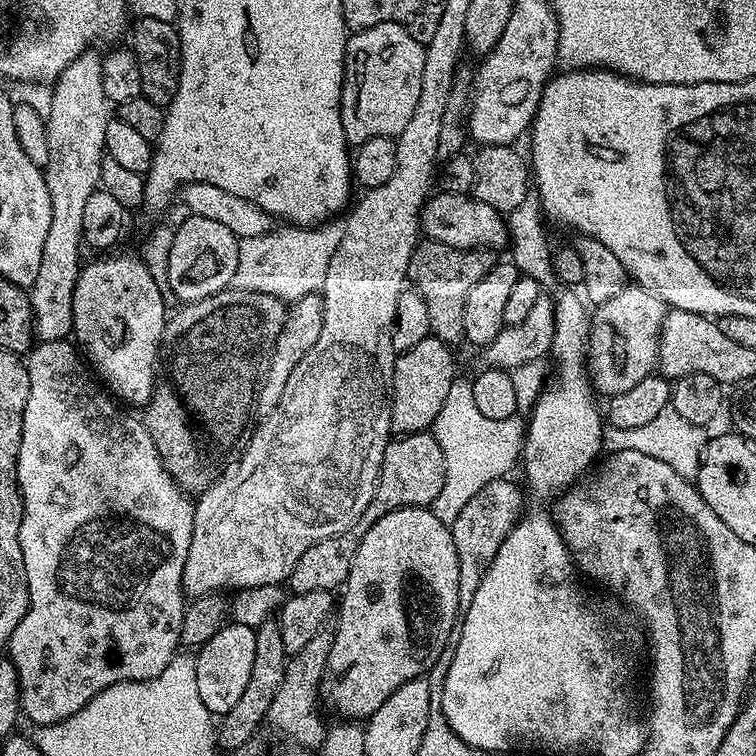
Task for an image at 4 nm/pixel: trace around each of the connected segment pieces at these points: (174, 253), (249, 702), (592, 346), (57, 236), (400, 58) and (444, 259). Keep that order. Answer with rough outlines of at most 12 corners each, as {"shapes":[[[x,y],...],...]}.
{"shapes":[[[187,215],[173,231],[168,288],[181,303],[231,284],[239,237]],[[275,619],[255,629],[242,698],[222,716],[231,754],[261,731],[286,678],[289,652]],[[629,286],[595,305],[588,375],[601,397],[657,371],[666,305]],[[102,56],[51,85],[50,231],[30,289],[40,340],[73,335],[82,213],[100,188]],[[394,22],[349,35],[349,145],[395,138],[422,94],[424,45]],[[417,243],[408,280],[431,335],[464,340],[466,294],[497,262],[487,248]]]}

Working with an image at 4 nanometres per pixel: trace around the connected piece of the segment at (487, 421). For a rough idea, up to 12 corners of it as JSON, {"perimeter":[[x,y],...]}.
{"perimeter":[[453,380],[430,429],[446,482],[430,506],[449,526],[517,467],[526,424],[486,418]]}

